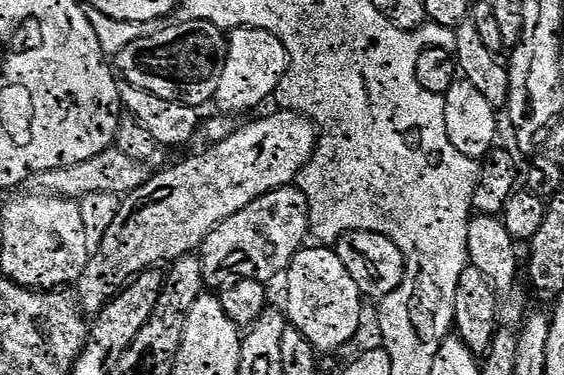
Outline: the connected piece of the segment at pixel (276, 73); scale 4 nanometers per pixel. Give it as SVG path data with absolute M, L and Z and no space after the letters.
M232 28L227 36L227 57L217 82L214 107L228 117L236 118L242 112L270 101L291 66L285 46L273 34L256 28Z

